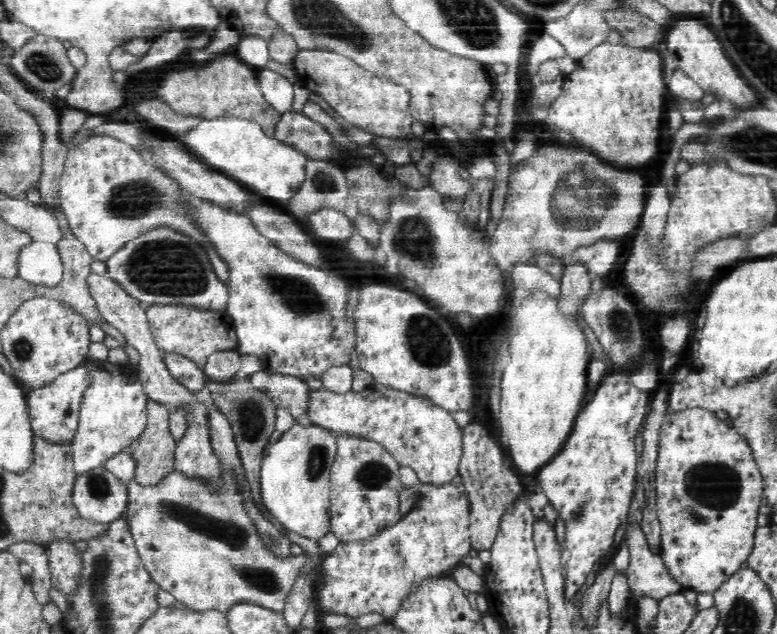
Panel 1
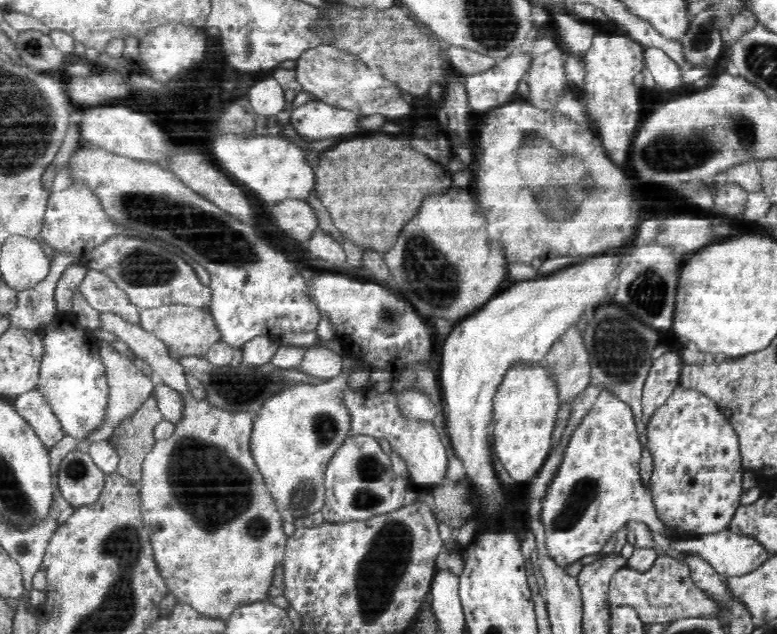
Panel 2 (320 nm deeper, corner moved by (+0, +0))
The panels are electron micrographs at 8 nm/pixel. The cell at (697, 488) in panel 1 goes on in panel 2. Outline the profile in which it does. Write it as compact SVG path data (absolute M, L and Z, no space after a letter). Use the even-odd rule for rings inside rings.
M678 386L672 391L672 394L666 399L666 402L652 414L643 437L646 446L651 453L651 457L653 458L653 472L651 475L651 486L649 487L652 493L653 504L656 513L658 514L659 521L662 521L667 532L674 534L674 537L671 538L698 538L698 536L708 536L710 534L726 532L726 530L729 530L733 518L737 514L737 510L742 507L741 494L744 492L742 489L742 476L745 472L745 468L742 467L741 444L738 439L737 431L733 429L732 423L728 418L724 417L724 412L720 414L720 407L716 402L697 390L684 389L682 386Z

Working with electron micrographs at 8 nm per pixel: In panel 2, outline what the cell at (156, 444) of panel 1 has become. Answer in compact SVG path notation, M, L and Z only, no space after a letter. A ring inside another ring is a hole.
M150 396L132 416L124 418L108 440L119 455L117 474L138 484L142 480L142 464L154 448L154 427L163 419L155 398Z

